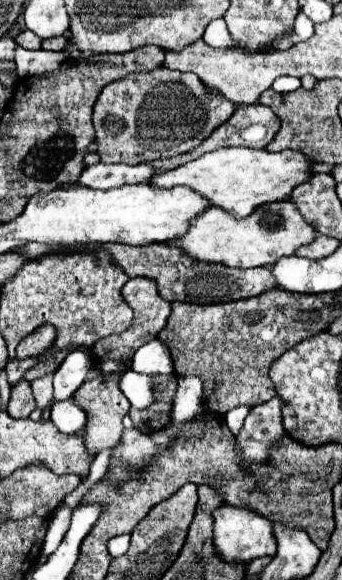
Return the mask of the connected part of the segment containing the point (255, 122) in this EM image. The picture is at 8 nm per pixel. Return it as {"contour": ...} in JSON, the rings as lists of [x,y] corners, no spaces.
{"contour":[[[251,104],[251,106],[237,106],[237,110],[233,112],[233,116],[223,124],[219,126],[207,140],[203,140],[201,146],[197,146],[195,150],[187,152],[187,154],[181,154],[181,156],[175,156],[175,158],[167,158],[167,160],[157,160],[157,172],[161,170],[169,170],[169,168],[175,168],[175,166],[181,166],[205,152],[211,152],[211,150],[217,150],[217,148],[225,148],[225,146],[245,146],[245,148],[265,148],[273,136],[279,132],[281,128],[281,120],[277,118],[277,114],[265,106],[265,104]]]}

